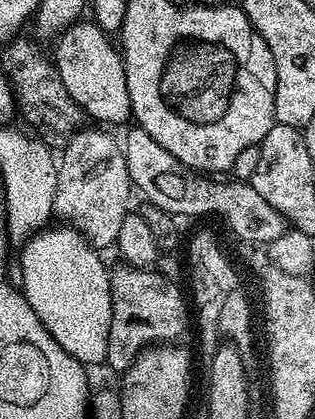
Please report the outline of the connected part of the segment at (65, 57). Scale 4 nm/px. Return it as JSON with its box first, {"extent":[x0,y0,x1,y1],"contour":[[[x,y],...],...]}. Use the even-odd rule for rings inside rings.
{"extent":[52,18,131,124],"contour":[[[83,18],[71,24],[53,45],[52,61],[60,78],[82,107],[87,117],[103,120],[106,124],[122,124],[131,119],[130,94],[126,85],[126,65],[119,49],[110,45],[111,37],[97,24]]]}

